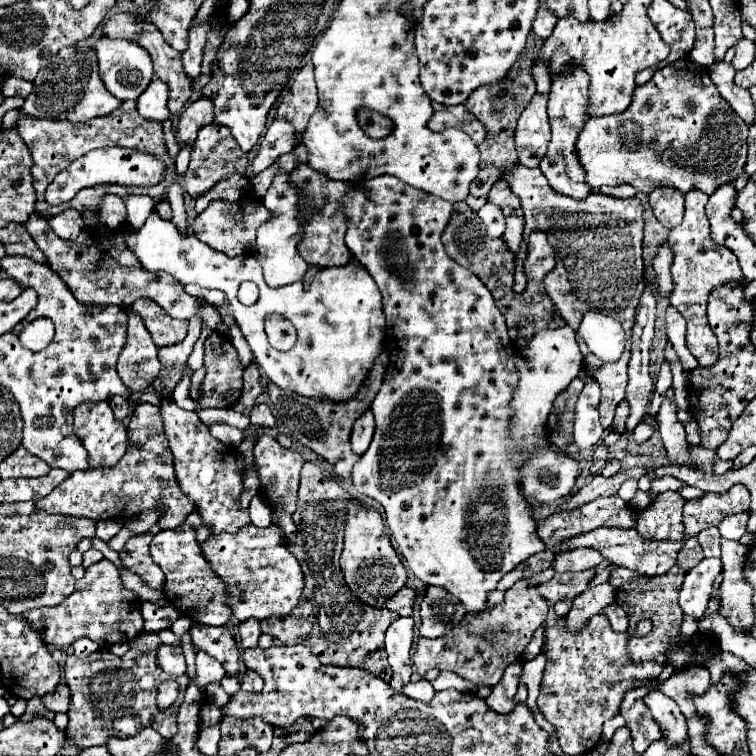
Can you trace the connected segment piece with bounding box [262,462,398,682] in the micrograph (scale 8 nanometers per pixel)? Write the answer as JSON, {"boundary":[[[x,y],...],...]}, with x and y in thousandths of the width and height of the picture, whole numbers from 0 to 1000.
{"boundary":[[[413,611],[399,616],[397,646],[394,646],[394,672],[389,677],[392,693],[392,714],[384,722],[386,733],[392,733],[399,757],[402,757],[402,780],[397,788],[397,802],[405,799],[413,804],[410,815],[399,815],[399,820],[370,820],[370,823],[347,823],[347,833],[360,833],[360,841],[370,852],[402,852],[413,865],[421,868],[426,878],[434,881],[471,881],[505,894],[513,902],[519,894],[516,878],[508,865],[508,836],[526,817],[526,812],[511,804],[484,802],[474,791],[468,791],[466,780],[460,780],[447,741],[452,730],[452,712],[458,696],[458,669],[460,664],[476,667],[468,656],[455,651],[439,632],[429,630],[423,619]]]}

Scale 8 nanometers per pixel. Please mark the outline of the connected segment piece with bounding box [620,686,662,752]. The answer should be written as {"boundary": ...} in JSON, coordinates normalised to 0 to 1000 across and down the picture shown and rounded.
{"boundary":[[[836,910],[825,918],[820,944],[828,950],[828,960],[836,968],[839,987],[844,995],[852,995],[862,979],[870,979],[876,974],[873,960],[868,960],[868,952],[862,944],[857,944],[857,934],[852,934],[849,923],[862,910]]]}

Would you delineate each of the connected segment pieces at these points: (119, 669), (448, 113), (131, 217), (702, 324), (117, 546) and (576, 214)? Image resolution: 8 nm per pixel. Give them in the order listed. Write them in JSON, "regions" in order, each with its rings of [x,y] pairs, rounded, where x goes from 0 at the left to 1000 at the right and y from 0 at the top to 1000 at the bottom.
{"regions":[[[[146,862],[140,865],[122,865],[116,870],[101,870],[93,868],[85,878],[85,899],[95,915],[93,926],[93,955],[87,963],[87,971],[101,979],[106,989],[138,984],[143,974],[169,976],[175,971],[183,971],[190,960],[201,960],[212,974],[228,974],[233,971],[233,942],[238,937],[238,929],[243,926],[243,913],[249,905],[249,894],[230,897],[238,905],[238,921],[235,926],[212,939],[209,937],[209,907],[220,899],[225,899],[222,892],[217,892],[206,881],[206,862],[190,862],[183,870],[169,868],[151,868]]],[[[574,135],[571,140],[574,140],[574,153],[566,161],[566,169],[571,175],[585,175],[590,169],[608,169],[616,177],[622,177],[622,183],[630,190],[640,188],[640,177],[643,177],[640,164],[630,153],[624,153],[614,138],[590,140],[590,138]]],[[[172,257],[172,259],[167,259],[167,275],[169,275],[169,294],[180,302],[180,304],[185,304],[185,299],[193,294],[193,288],[196,288],[196,283],[201,283],[201,278],[204,278],[204,267],[201,267],[201,262],[198,259],[177,259],[177,257]]],[[[913,251],[907,257],[905,291],[899,299],[889,302],[886,312],[884,312],[884,325],[892,333],[889,357],[886,357],[892,384],[886,389],[886,402],[905,418],[905,423],[910,429],[907,458],[921,471],[926,484],[937,484],[937,481],[947,479],[947,474],[950,474],[950,452],[947,452],[947,444],[944,444],[942,434],[937,431],[937,421],[934,421],[937,392],[942,389],[942,384],[947,378],[958,378],[966,373],[984,376],[984,362],[979,357],[974,336],[968,336],[968,331],[963,331],[958,325],[944,323],[939,315],[939,299],[937,299],[937,288],[931,280],[934,267],[937,267],[937,259],[931,254]]],[[[161,698],[161,701],[159,701],[159,704],[146,714],[146,725],[148,725],[148,728],[153,728],[153,730],[159,730],[159,728],[164,725],[164,720],[169,717],[169,712],[172,712],[172,709],[175,709],[175,706],[169,704],[169,698]]],[[[683,214],[677,222],[667,225],[661,238],[667,238],[672,243],[672,249],[688,262],[693,288],[696,288],[693,323],[690,323],[688,336],[683,339],[683,376],[680,376],[680,384],[690,386],[693,378],[696,378],[696,357],[693,357],[693,344],[690,341],[696,339],[696,320],[698,320],[698,312],[701,312],[704,302],[725,302],[725,320],[735,333],[735,354],[725,360],[725,392],[735,402],[735,407],[741,410],[746,426],[751,431],[757,431],[759,437],[765,437],[767,421],[780,407],[791,407],[794,413],[815,421],[823,429],[825,439],[828,439],[828,463],[825,463],[820,476],[815,476],[810,481],[799,481],[786,468],[772,468],[772,487],[783,489],[783,500],[794,508],[794,516],[796,516],[794,558],[796,558],[799,566],[804,566],[810,561],[815,534],[825,526],[825,516],[828,516],[828,505],[831,505],[831,474],[833,474],[833,442],[836,442],[836,431],[839,431],[839,410],[841,410],[841,405],[847,399],[847,389],[852,384],[849,270],[847,270],[844,262],[812,262],[812,259],[802,259],[802,257],[794,257],[794,254],[780,254],[780,259],[772,262],[772,265],[751,262],[749,257],[741,257],[741,254],[728,249],[725,238],[720,235],[720,230],[712,220],[698,222],[688,214]]]]}

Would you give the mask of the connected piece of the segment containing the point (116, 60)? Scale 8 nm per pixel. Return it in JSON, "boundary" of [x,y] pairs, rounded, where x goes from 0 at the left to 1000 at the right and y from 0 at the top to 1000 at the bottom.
{"boundary":[[[132,48],[124,58],[124,69],[130,77],[132,103],[140,111],[140,116],[159,132],[180,132],[198,111],[204,93],[201,93],[201,77],[193,63],[185,58],[167,53],[167,50],[143,50]]]}

